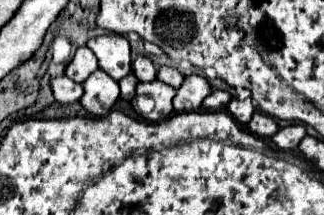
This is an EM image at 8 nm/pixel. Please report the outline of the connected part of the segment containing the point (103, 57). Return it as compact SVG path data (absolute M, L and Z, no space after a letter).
M102 35L102 37L94 37L86 43L92 53L98 59L98 67L108 73L114 81L120 81L120 77L130 73L130 65L132 65L132 57L130 57L130 45L128 39L124 35Z

